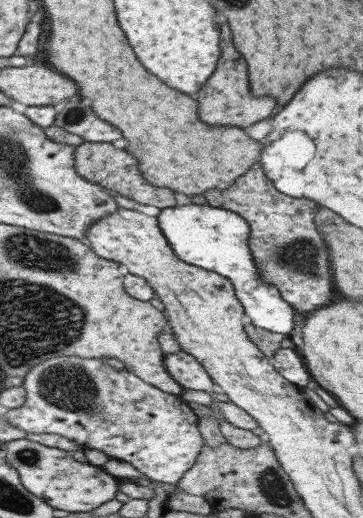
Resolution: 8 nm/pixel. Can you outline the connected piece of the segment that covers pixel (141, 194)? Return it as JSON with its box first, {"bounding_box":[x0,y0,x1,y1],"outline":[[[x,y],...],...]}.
{"bounding_box":[74,142,177,209],"outline":[[[85,142],[85,144],[81,144],[79,148],[75,149],[74,160],[74,167],[79,176],[82,176],[85,180],[91,180],[92,183],[103,186],[113,193],[118,192],[121,196],[131,198],[131,200],[135,200],[135,202],[142,205],[148,204],[149,206],[157,206],[160,209],[175,208],[177,206],[175,194],[171,190],[155,188],[155,186],[147,184],[141,178],[141,172],[137,168],[137,160],[131,154],[127,154],[125,150],[113,148],[111,144]]]}

